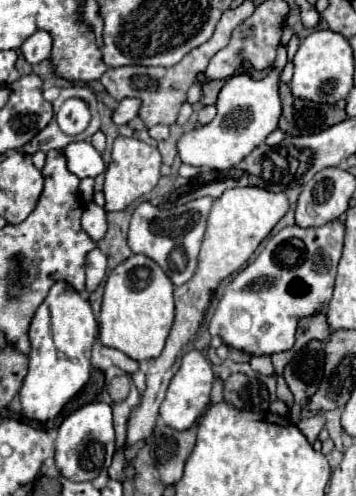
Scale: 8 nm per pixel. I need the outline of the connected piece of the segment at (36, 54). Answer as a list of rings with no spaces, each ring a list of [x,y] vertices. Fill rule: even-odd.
[[[39,30],[39,32],[35,32],[33,36],[29,36],[29,38],[23,42],[21,52],[23,52],[23,56],[25,56],[25,60],[27,60],[29,64],[39,64],[41,60],[47,60],[47,58],[49,58],[51,46],[53,46],[51,36],[49,36],[47,32]]]

